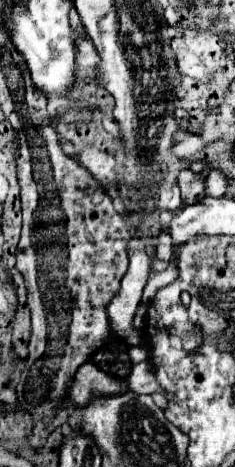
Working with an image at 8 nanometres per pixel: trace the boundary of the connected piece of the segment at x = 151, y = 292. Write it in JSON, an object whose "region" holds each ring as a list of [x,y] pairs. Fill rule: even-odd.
{"region":[[[175,257],[168,263],[165,270],[161,272],[154,272],[151,274],[148,282],[143,290],[141,302],[149,305],[153,300],[156,292],[172,283],[178,277],[177,264]]]}

